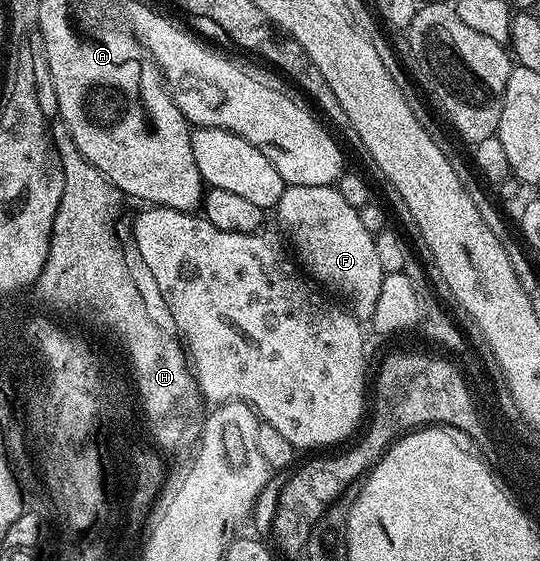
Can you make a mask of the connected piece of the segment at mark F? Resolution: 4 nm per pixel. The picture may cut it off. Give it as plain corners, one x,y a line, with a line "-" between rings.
287,185
277,206
278,213
279,221
283,224
282,232
289,238
290,248
298,264
320,286
328,285
332,294
340,293
344,297
342,300
356,317
369,319
373,315
373,309
377,307
377,297
381,295
381,283
385,274
377,259
374,236
365,231
359,210
349,207
349,203
341,199
338,188
329,185

